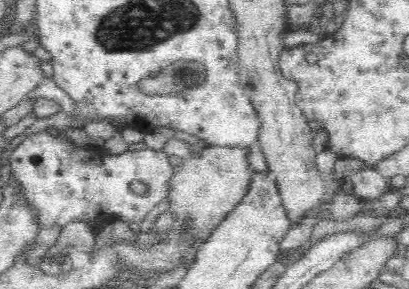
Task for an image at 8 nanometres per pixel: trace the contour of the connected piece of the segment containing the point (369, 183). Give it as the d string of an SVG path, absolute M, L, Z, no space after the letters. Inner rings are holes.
M370 165L362 167L360 171L350 175L353 195L360 200L370 200L371 202L382 199L390 191L389 180L382 177Z

